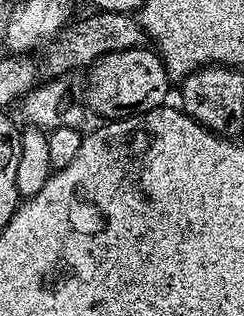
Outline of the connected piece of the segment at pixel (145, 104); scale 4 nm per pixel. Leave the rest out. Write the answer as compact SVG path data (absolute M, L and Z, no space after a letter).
M142 47L108 53L88 66L87 73L89 82L85 85L85 101L89 104L90 111L98 113L101 119L120 119L132 117L135 113L149 113L152 109L162 108L168 102L165 100L169 97L171 78L160 56L152 48Z

